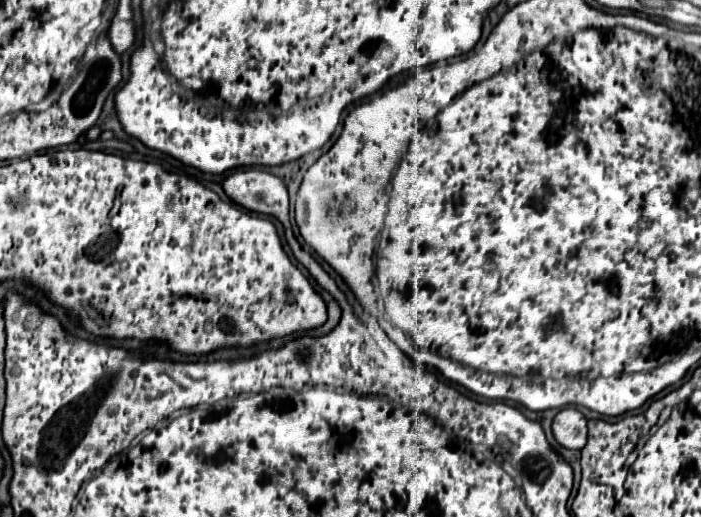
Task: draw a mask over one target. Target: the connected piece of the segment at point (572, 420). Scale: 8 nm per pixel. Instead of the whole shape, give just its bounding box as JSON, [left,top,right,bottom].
[553,408,587,450]

